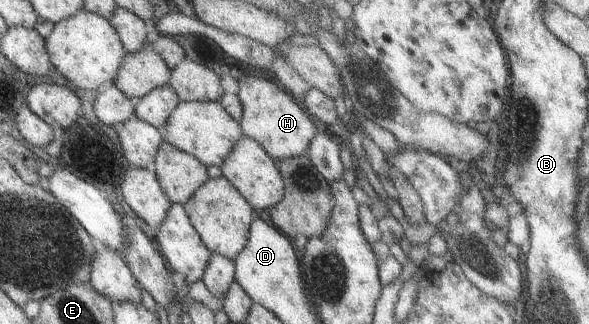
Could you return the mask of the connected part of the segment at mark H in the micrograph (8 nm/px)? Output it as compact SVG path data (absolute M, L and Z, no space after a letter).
M243 76L238 81L238 98L242 105L242 116L238 122L243 136L261 144L267 155L275 162L304 155L317 130L303 106L271 80Z

